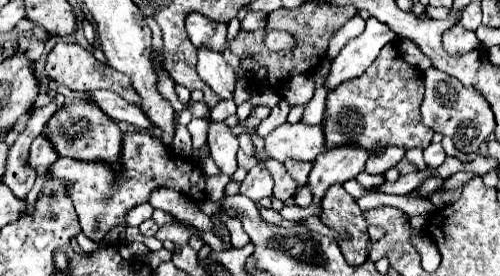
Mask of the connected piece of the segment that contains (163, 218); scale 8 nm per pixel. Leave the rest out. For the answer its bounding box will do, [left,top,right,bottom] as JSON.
[152,209,194,229]

